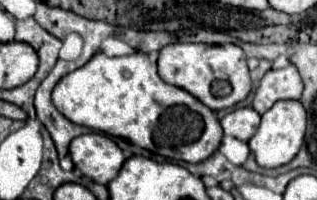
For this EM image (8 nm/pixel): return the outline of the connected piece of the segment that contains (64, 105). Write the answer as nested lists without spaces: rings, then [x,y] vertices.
[[[95,53],[83,67],[67,73],[53,89],[53,105],[73,123],[121,137],[147,151],[177,151],[153,153],[169,161],[201,163],[209,159],[223,141],[223,129],[217,115],[201,105],[185,89],[161,81],[157,63],[145,53],[125,57],[107,57]]]

